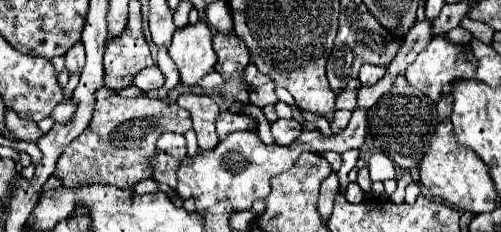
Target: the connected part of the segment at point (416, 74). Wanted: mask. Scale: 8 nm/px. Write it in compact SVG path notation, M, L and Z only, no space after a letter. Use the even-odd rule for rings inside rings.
M446 35L434 37L428 47L416 57L416 61L406 69L406 79L412 87L420 89L422 93L426 93L432 101L440 99L440 89L448 83L454 83L458 79L474 79L476 73L476 59L472 57L472 53L460 45L460 43L452 43L446 39Z

